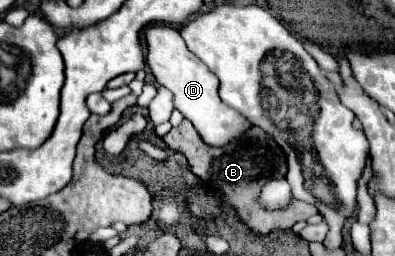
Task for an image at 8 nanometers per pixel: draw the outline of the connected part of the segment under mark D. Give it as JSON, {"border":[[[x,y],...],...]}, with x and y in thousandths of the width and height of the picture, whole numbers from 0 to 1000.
{"border":[[[382,98],[372,105],[372,254],[387,277],[403,332],[423,340],[438,363],[443,426],[453,426],[499,504],[499,520],[534,574],[575,566],[605,527],[625,520],[641,488],[595,426],[565,410],[549,371],[554,316],[549,301],[473,191],[458,129],[433,98]]]}

